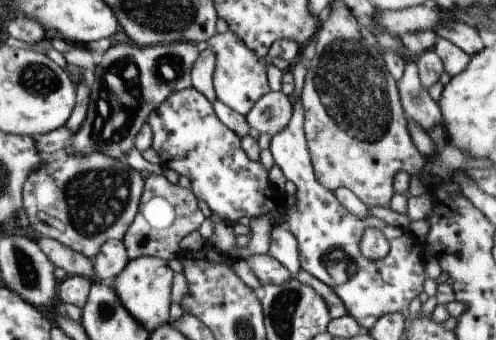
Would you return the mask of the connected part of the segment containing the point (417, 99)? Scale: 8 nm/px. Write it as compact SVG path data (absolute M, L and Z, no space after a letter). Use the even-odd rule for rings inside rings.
M415 59L408 61L397 85L406 122L414 120L426 134L430 135L432 128L442 121L442 112L438 103L430 96L429 90L422 86Z

